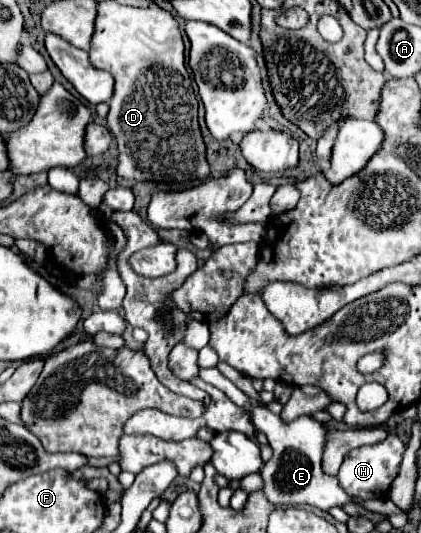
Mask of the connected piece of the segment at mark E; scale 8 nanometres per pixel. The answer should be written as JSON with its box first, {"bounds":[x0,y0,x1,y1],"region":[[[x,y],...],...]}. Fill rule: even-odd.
{"bounds":[201,368,405,516],"region":[[[217,368],[201,370],[201,374],[203,374],[205,382],[209,382],[209,384],[217,386],[219,390],[223,390],[237,406],[243,406],[247,410],[249,418],[251,418],[251,424],[267,436],[267,442],[273,448],[273,456],[263,464],[259,474],[263,478],[261,492],[271,504],[275,504],[275,506],[313,506],[313,508],[319,508],[323,512],[329,512],[333,506],[358,503],[371,512],[386,516],[405,512],[390,499],[373,498],[371,500],[361,500],[361,498],[350,497],[343,492],[343,488],[339,486],[339,480],[335,476],[329,476],[329,474],[323,472],[321,458],[323,458],[323,450],[325,450],[325,444],[327,444],[327,428],[325,428],[323,422],[317,422],[309,414],[299,416],[299,418],[295,418],[291,422],[285,422],[281,416],[273,414],[267,408],[251,406],[249,398],[231,380],[227,380]]]}

